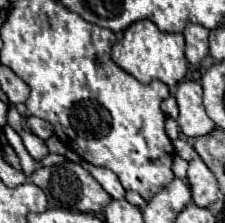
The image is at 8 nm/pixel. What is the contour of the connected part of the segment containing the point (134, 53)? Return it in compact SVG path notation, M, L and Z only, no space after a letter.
M139 20L125 30L121 42L113 46L113 62L129 72L139 82L161 80L169 88L179 84L187 74L187 58L185 58L185 38L181 34L161 32L151 20Z

